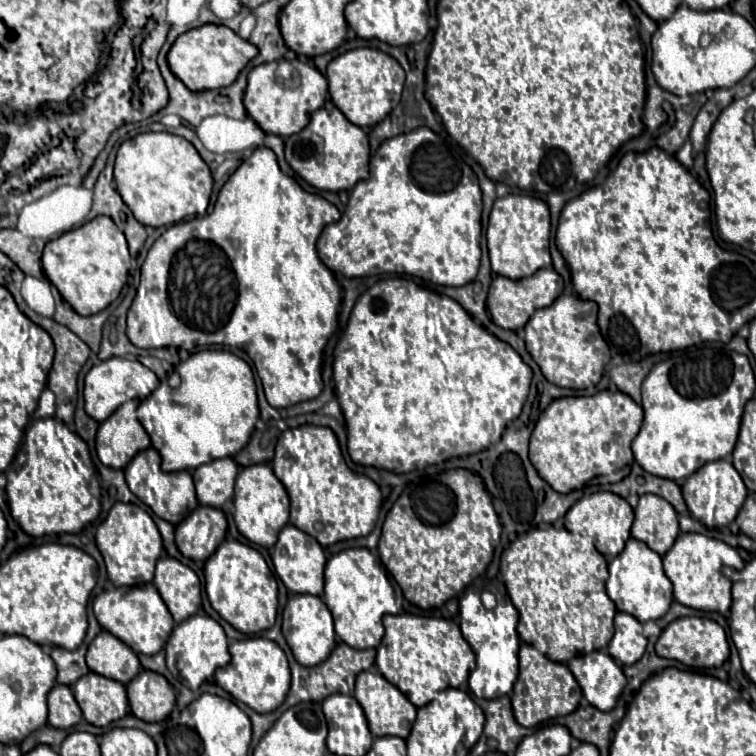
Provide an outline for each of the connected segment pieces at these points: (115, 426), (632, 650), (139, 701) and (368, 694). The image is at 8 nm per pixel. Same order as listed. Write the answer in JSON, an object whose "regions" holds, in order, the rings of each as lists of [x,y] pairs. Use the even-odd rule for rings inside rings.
{"regions":[[[[136,398],[128,400],[100,424],[96,450],[104,466],[124,470],[138,452],[150,448],[150,438],[136,418],[138,404],[140,400]]],[[[618,612],[614,618],[614,626],[616,626],[616,632],[608,644],[608,654],[620,666],[638,662],[646,650],[646,638],[642,634],[642,624],[634,616],[626,612]]],[[[142,670],[128,686],[130,710],[144,722],[162,722],[170,716],[176,696],[174,688],[162,674]]],[[[374,670],[360,672],[358,678],[356,678],[354,696],[360,702],[360,706],[364,708],[364,714],[366,714],[368,728],[370,728],[372,736],[400,736],[400,738],[406,738],[410,734],[412,724],[416,720],[416,706],[396,686],[392,686],[382,674],[378,674]]]]}

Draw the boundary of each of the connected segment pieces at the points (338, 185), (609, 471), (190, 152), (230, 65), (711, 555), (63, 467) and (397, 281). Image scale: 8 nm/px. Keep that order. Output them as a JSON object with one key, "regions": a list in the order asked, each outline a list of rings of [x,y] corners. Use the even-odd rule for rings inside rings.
{"regions":[[[[330,106],[330,110],[316,110],[310,124],[302,132],[286,138],[286,162],[304,182],[318,190],[350,192],[356,182],[368,178],[368,160],[368,136],[360,126],[348,122],[346,116],[334,106]]],[[[602,390],[594,396],[570,396],[554,400],[536,422],[530,436],[530,460],[538,470],[540,478],[546,480],[556,492],[568,494],[572,490],[590,486],[590,484],[614,484],[628,476],[628,470],[634,462],[630,442],[642,424],[642,408],[624,392]]],[[[168,132],[138,134],[132,140],[122,142],[114,164],[116,190],[124,204],[132,210],[134,218],[142,226],[170,226],[188,216],[204,216],[210,194],[212,174],[204,164],[196,148],[182,136]]],[[[204,24],[200,28],[188,30],[182,36],[176,38],[172,44],[166,60],[172,70],[172,74],[184,82],[184,86],[192,92],[204,92],[204,90],[214,90],[214,88],[226,88],[232,84],[240,70],[258,54],[258,48],[252,46],[250,42],[242,40],[236,32],[232,32],[226,26],[220,24]]],[[[680,534],[674,542],[674,546],[664,556],[664,572],[674,584],[674,600],[682,606],[702,610],[702,612],[718,612],[722,616],[728,614],[732,604],[732,580],[724,576],[724,568],[740,570],[744,568],[742,558],[738,556],[736,548],[724,544],[722,540],[708,538],[704,534]]],[[[56,418],[32,420],[20,447],[10,468],[6,470],[6,496],[12,518],[28,536],[40,538],[46,534],[76,534],[100,516],[100,482],[88,446],[64,422]]],[[[386,278],[376,282],[372,288],[368,288],[354,304],[346,332],[342,340],[334,348],[334,392],[336,400],[342,408],[344,422],[346,422],[346,432],[348,432],[348,454],[354,464],[360,466],[372,466],[372,468],[382,468],[390,470],[396,474],[412,472],[412,470],[422,470],[432,464],[440,464],[448,458],[454,456],[468,456],[486,450],[494,442],[500,440],[504,428],[508,422],[512,422],[516,416],[520,416],[522,406],[526,402],[528,390],[530,390],[530,380],[532,380],[532,370],[522,362],[522,358],[516,354],[516,350],[498,340],[494,334],[490,334],[486,328],[474,322],[474,318],[452,298],[444,294],[436,294],[432,290],[426,290],[418,286],[416,282],[408,278]]]]}

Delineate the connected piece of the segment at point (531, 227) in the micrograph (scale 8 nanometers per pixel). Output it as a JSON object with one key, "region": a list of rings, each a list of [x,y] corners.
{"region":[[[508,194],[494,202],[486,228],[486,244],[492,272],[518,280],[532,276],[540,268],[550,266],[550,210],[546,202],[532,196]]]}

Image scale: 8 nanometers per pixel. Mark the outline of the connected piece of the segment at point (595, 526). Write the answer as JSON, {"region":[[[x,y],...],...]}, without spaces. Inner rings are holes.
{"region":[[[596,492],[596,494],[590,494],[590,496],[584,496],[582,500],[578,500],[570,510],[568,514],[564,516],[564,526],[566,530],[574,532],[574,534],[586,534],[586,536],[592,536],[594,538],[594,544],[598,548],[598,552],[612,560],[614,556],[618,556],[622,550],[624,550],[624,544],[628,542],[630,538],[630,526],[632,526],[632,508],[630,504],[612,494],[612,492]]]}

